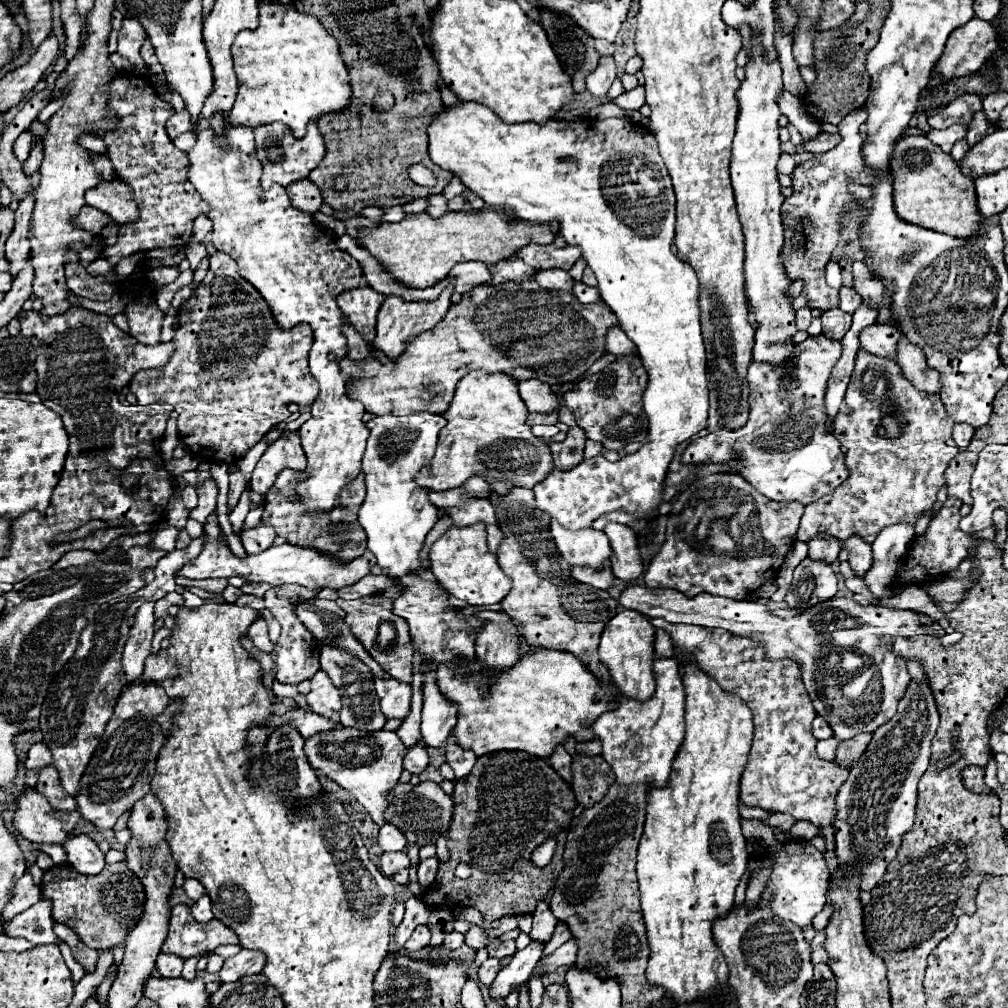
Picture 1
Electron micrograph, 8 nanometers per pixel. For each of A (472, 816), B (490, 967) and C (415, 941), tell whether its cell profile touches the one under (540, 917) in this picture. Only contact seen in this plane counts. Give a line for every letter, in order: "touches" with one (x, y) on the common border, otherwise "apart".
A: touches (536, 905)
B: apart
C: apart

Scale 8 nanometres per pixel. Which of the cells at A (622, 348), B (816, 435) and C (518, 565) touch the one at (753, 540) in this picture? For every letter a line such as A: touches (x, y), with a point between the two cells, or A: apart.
A: apart
B: touches (763, 493)
C: apart

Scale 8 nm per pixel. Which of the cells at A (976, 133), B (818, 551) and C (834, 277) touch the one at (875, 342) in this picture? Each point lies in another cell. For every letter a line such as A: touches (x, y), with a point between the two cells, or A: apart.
A: apart
B: apart
C: apart

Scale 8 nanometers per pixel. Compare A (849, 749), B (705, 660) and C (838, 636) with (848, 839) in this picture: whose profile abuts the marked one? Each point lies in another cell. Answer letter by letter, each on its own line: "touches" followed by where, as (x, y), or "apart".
A: touches (865, 748)
B: touches (836, 796)
C: touches (900, 699)

